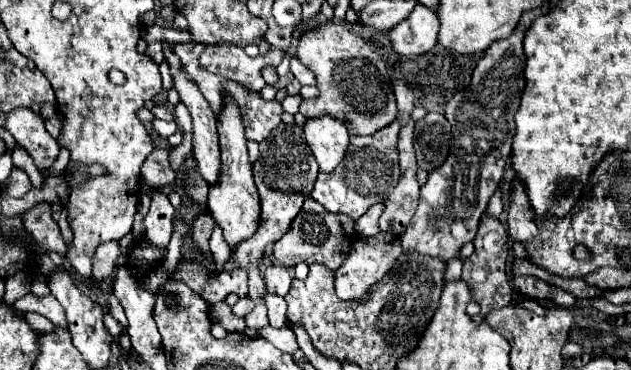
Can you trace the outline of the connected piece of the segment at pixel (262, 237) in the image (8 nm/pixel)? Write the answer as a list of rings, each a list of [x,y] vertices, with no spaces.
[[[278,125],[276,129],[272,129],[272,133],[260,143],[260,155],[252,165],[252,175],[254,175],[254,183],[256,183],[256,189],[260,195],[260,225],[258,225],[258,231],[250,239],[240,243],[234,259],[224,265],[224,270],[231,271],[234,267],[242,267],[248,271],[250,297],[254,299],[256,307],[252,313],[248,313],[244,317],[244,321],[246,321],[248,329],[260,331],[262,327],[266,327],[266,307],[260,301],[260,295],[266,293],[266,285],[258,271],[258,261],[262,259],[266,245],[276,243],[290,229],[294,217],[302,209],[302,203],[310,195],[314,181],[318,177],[318,163],[316,163],[314,155],[310,153],[310,147],[306,145],[302,127]]]

